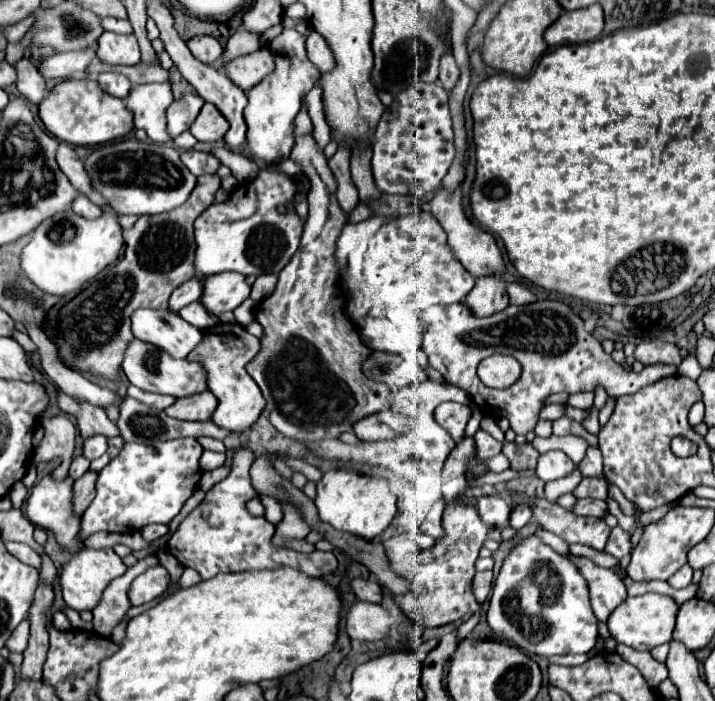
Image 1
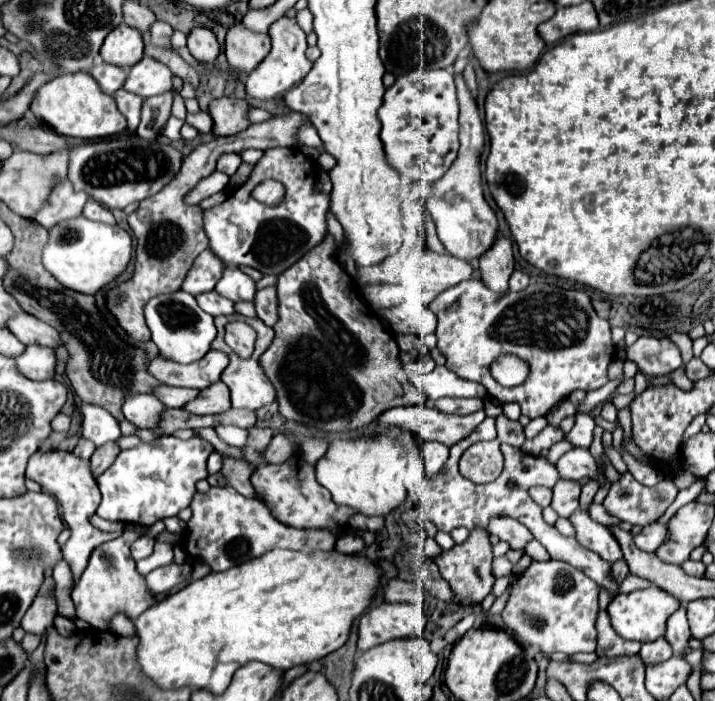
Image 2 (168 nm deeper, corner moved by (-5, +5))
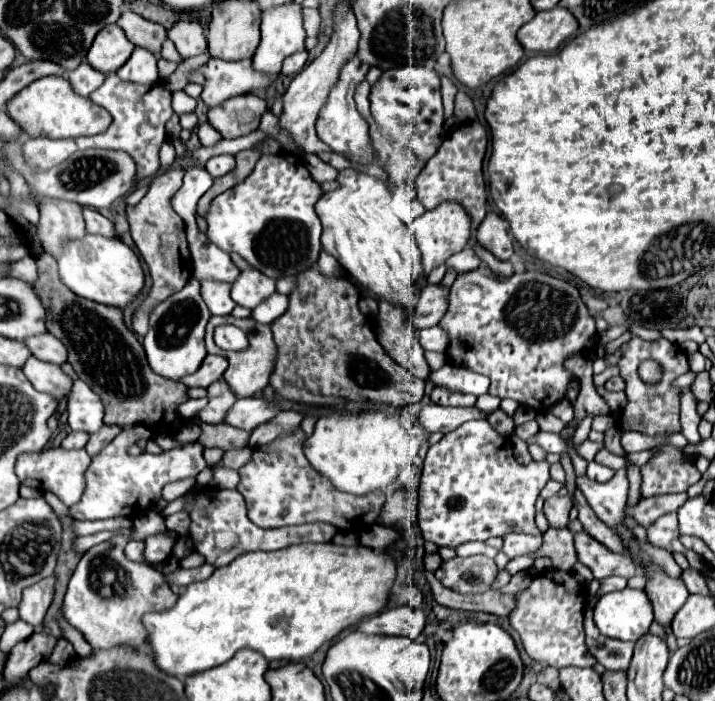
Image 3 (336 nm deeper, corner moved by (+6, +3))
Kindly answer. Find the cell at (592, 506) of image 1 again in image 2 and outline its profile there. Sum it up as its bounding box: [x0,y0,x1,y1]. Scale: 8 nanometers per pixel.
[603,472,679,526]

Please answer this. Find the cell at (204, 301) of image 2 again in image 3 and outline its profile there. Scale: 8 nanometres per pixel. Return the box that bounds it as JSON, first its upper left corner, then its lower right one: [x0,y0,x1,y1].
[202,282,236,316]

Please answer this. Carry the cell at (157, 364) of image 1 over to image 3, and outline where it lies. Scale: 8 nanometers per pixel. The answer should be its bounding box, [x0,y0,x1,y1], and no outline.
[184,354,228,388]

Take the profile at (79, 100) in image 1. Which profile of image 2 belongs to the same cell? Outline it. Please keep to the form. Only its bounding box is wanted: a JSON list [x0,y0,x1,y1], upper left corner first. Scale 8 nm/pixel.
[31,72,127,140]

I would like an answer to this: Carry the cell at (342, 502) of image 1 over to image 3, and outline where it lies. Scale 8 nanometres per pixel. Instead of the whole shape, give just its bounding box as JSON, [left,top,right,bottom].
[304,412,418,494]

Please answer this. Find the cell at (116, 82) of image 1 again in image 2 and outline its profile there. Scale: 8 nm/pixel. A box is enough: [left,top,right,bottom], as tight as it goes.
[91,64,127,94]

